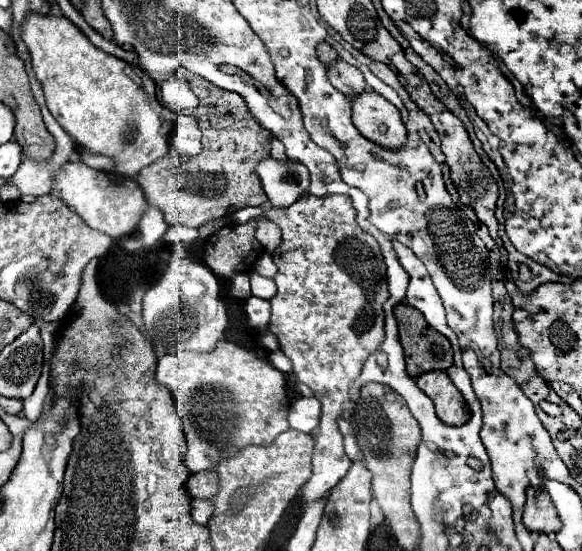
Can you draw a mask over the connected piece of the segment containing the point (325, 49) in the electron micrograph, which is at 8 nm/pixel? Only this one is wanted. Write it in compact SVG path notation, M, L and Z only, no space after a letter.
M319 43L317 45L317 57L319 57L319 61L321 63L325 63L325 65L331 65L331 63L335 63L337 61L337 51L329 45L329 43Z

